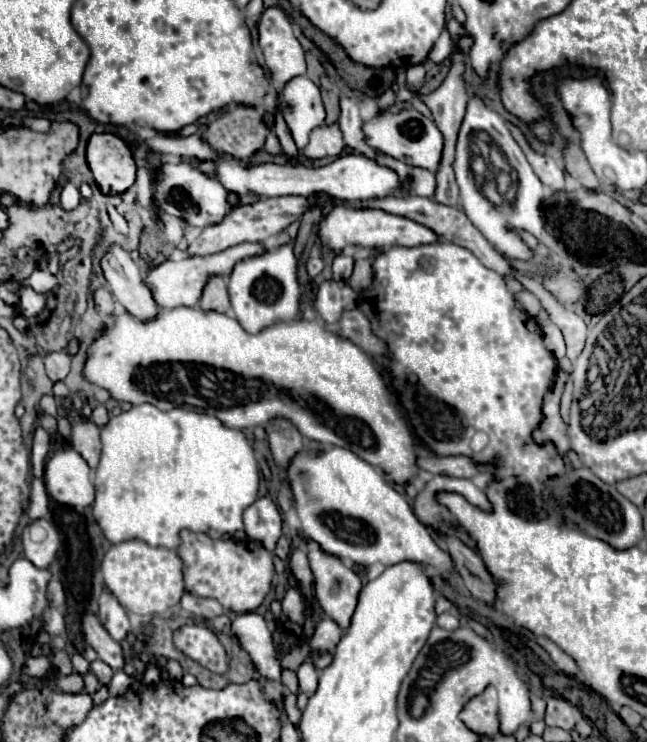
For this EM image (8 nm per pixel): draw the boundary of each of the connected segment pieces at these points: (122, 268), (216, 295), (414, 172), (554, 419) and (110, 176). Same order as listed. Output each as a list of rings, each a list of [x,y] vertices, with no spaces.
[[[120,245],[108,247],[106,255],[100,261],[100,267],[116,301],[138,321],[152,319],[158,313],[160,307],[154,303],[150,289],[142,283],[140,269],[126,249],[122,249]]]
[[[214,275],[208,279],[204,291],[202,291],[202,299],[200,299],[200,309],[204,311],[220,311],[226,313],[230,309],[230,301],[228,301],[228,293],[226,293],[226,281],[220,275]]]
[[[412,167],[408,181],[410,181],[410,189],[414,195],[432,197],[436,191],[436,177],[434,177],[434,173],[428,173],[428,169]]]
[[[556,369],[552,383],[548,387],[548,393],[544,395],[542,403],[542,421],[532,431],[532,443],[546,445],[552,443],[560,457],[566,457],[570,451],[570,437],[568,437],[568,425],[564,423],[560,415],[560,397],[564,391],[564,385],[568,381],[568,373],[562,369]]]
[[[92,135],[86,147],[86,161],[98,189],[106,195],[124,193],[136,179],[136,163],[132,153],[116,135]]]

